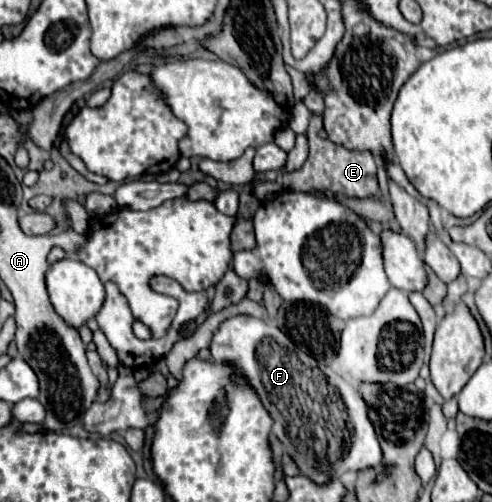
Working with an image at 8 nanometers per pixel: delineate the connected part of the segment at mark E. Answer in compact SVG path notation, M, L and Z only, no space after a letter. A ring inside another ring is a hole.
M311 115L307 129L309 139L309 157L301 169L283 173L283 187L291 191L311 191L325 189L335 195L345 197L373 197L379 189L377 185L377 163L371 151L351 151L343 145L337 145L329 139L321 139L319 131L323 129L323 115Z

